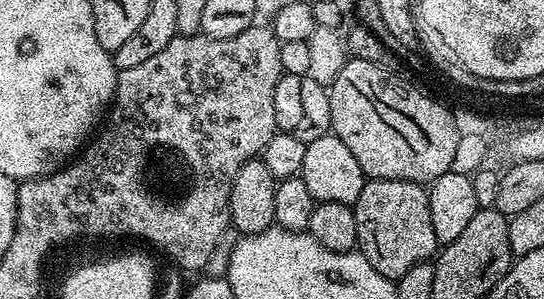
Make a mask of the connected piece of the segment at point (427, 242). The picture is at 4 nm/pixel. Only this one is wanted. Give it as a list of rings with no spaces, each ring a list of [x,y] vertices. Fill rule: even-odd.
[[[367,179],[360,198],[353,204],[358,235],[357,251],[362,253],[384,278],[397,282],[412,266],[435,259],[440,245],[432,230],[430,194],[423,185],[411,180]]]

